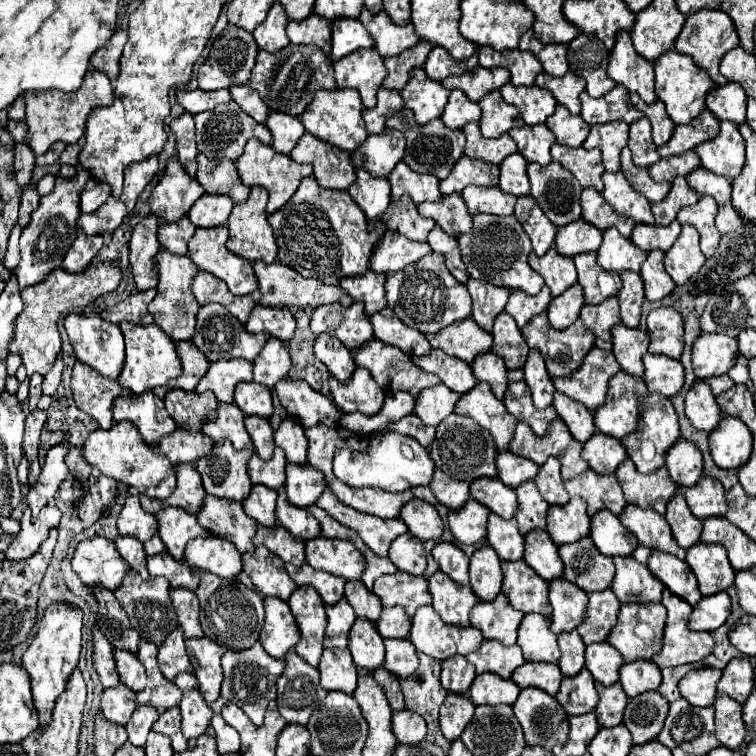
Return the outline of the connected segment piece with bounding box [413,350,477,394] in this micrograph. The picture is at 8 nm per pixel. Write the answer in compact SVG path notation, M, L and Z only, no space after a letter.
M431 350L427 356L413 356L413 362L421 366L425 372L431 372L441 378L441 382L451 388L453 392L465 394L475 388L477 380L471 372L471 366L463 362L461 358L453 358L449 354L443 354L441 350Z

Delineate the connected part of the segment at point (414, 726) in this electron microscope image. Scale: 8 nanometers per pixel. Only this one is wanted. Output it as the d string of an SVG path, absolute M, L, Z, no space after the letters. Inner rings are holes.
M401 710L401 712L393 714L391 722L393 722L391 724L393 734L399 744L417 744L417 742L425 740L427 726L425 726L425 720L417 712Z

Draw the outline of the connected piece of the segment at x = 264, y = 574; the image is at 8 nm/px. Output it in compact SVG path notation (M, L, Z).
M265 546L255 548L253 554L243 554L243 572L263 596L289 600L297 588L297 584L289 578L281 558L273 556Z

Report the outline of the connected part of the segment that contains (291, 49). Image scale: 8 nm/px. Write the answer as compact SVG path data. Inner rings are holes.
M289 44L287 48L269 54L259 50L257 64L251 72L249 84L253 90L261 94L265 104L275 112L285 112L291 116L301 116L307 106L311 104L315 92L319 90L335 90L335 76L333 76L333 62L317 48L305 44Z

